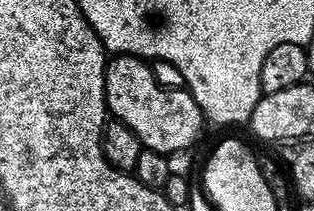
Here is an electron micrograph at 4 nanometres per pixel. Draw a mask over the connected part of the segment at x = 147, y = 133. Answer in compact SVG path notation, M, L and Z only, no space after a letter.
M115 55L103 70L105 109L114 120L125 123L137 135L145 149L168 155L182 149L190 150L205 126L201 107L186 88L169 89L154 77L152 66L144 58Z

